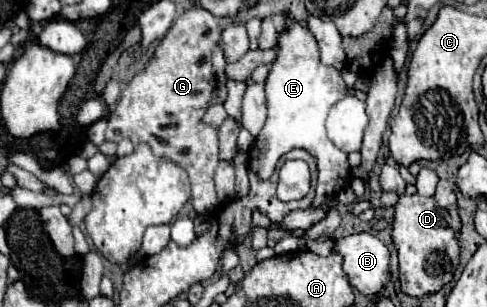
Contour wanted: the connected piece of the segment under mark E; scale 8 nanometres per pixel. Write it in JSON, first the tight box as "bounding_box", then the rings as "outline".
{"bounding_box":[250,18,350,204],"outline":[[[286,18],[286,30],[278,36],[278,56],[272,62],[270,74],[266,78],[266,98],[268,98],[268,120],[250,150],[250,170],[254,170],[262,180],[266,180],[282,154],[304,148],[318,158],[318,186],[314,204],[322,204],[326,198],[336,196],[350,178],[350,164],[346,152],[334,148],[326,136],[326,116],[330,106],[346,96],[346,84],[340,72],[332,66],[320,62],[318,46],[308,26]]]}

